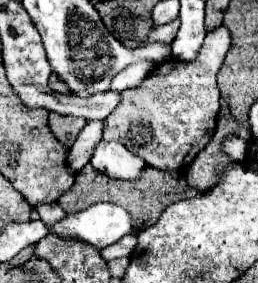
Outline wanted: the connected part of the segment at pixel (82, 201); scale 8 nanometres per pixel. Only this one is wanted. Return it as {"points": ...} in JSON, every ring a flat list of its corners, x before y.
{"points":[[86,166,82,168,82,172,76,176,76,194,70,194,72,202,70,202,70,208,64,208,66,212,74,212,74,210,84,210,86,206,92,206,96,202,114,202,114,204,120,204,124,208,128,208,128,212,132,214,132,220,134,220,134,228,136,230,144,230,152,224,156,224,156,220,160,218,162,210,176,202,176,200,182,200,184,198,184,192,190,192,190,196,198,196,200,192,190,188,184,174,182,172,162,172,162,170,156,170,156,168,150,168,146,166,140,174,140,178,136,180,116,180,116,178,110,178,102,172,96,174,96,170,92,166]]}

